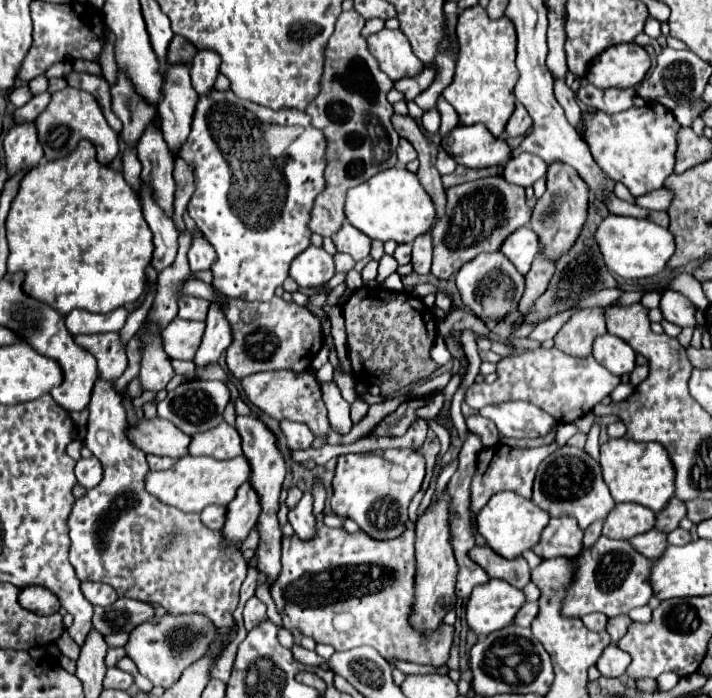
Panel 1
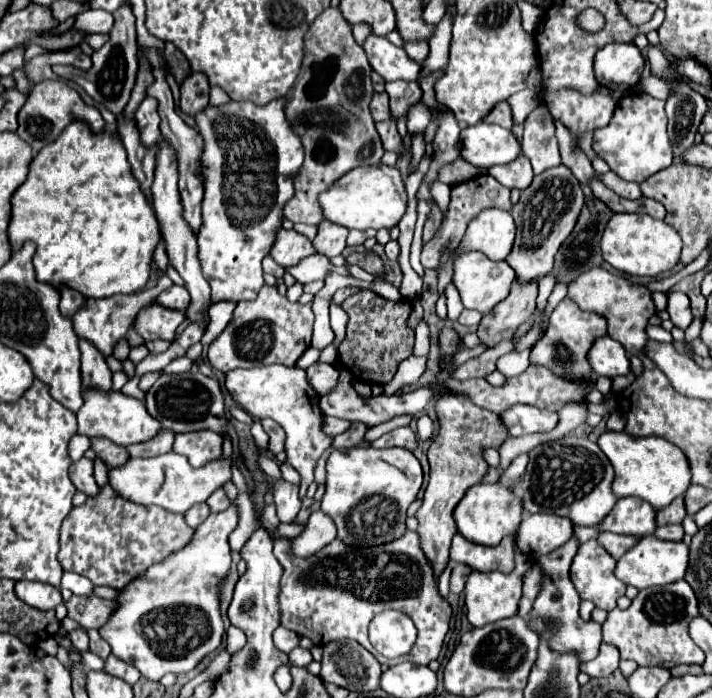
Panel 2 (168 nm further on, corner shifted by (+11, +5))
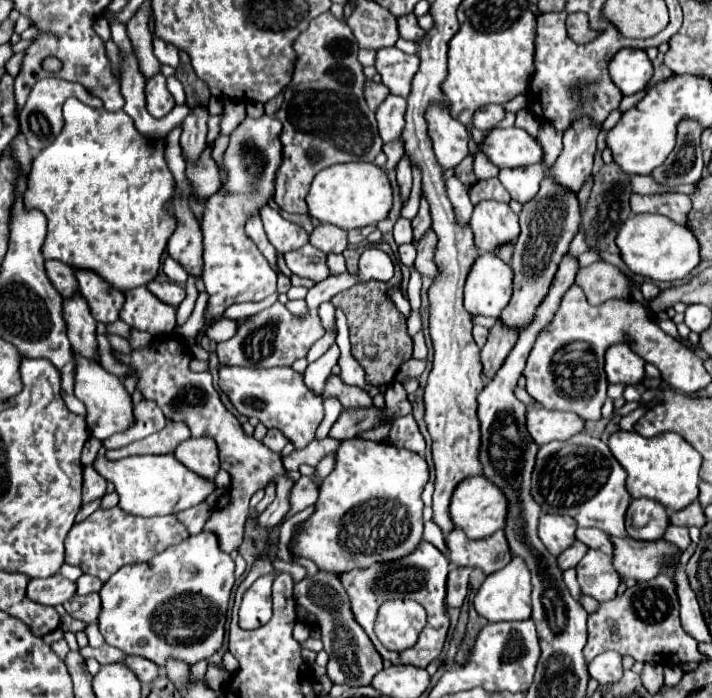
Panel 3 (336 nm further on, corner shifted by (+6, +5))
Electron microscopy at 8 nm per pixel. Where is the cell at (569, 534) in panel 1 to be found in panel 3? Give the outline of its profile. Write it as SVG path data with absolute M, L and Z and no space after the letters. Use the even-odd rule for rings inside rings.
M542 515L538 535L552 555L560 555L566 547L570 547L576 537L576 523L566 515Z

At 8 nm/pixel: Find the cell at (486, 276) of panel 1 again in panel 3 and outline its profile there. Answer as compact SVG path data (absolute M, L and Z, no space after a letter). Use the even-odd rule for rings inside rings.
M482 253L464 287L464 307L472 315L500 317L512 295L512 267L494 253Z

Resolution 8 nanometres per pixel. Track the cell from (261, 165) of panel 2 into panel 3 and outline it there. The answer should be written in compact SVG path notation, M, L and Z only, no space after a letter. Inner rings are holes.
M262 115L258 119L246 117L230 135L230 145L224 153L224 165L228 171L228 183L208 199L206 209L204 209L204 219L202 219L202 233L204 233L204 271L202 271L202 281L206 285L206 291L210 295L208 301L208 313L206 319L212 315L222 317L224 311L234 305L234 303L244 303L244 301L262 301L268 295L276 293L276 273L264 259L264 255L258 251L254 241L250 241L244 233L244 223L252 213L258 213L268 199L274 195L274 177L276 169L282 161L282 143L280 143L280 131L282 123L274 117Z

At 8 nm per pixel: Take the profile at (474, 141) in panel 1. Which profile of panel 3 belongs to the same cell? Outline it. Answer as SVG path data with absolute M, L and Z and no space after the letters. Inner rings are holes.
M492 129L480 149L498 167L526 167L532 163L542 163L544 151L536 137L528 135L524 129Z

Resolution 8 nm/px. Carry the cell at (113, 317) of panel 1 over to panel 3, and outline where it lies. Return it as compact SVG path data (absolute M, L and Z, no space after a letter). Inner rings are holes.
M46 261L46 275L50 275L50 283L54 283L54 289L62 295L62 297L72 297L78 289L76 277L72 267L66 267L66 263L58 263L58 261Z

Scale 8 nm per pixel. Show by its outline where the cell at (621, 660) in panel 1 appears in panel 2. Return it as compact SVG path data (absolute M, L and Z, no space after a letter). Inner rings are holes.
M603 643L599 655L593 661L583 663L581 671L585 671L589 677L607 677L617 667L619 667L619 651L617 651L617 647Z

